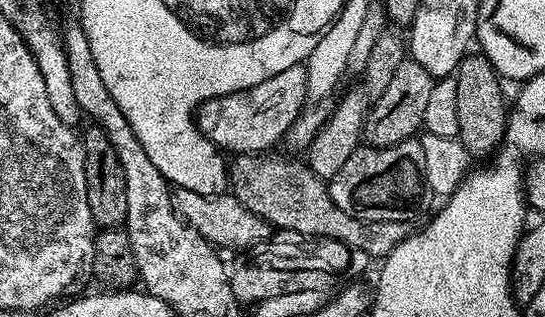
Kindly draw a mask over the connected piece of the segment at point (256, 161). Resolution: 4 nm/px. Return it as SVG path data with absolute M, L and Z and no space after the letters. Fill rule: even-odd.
M239 155L229 165L229 189L253 215L276 230L288 229L288 234L300 233L306 237L337 239L356 254L382 259L393 247L409 235L406 221L397 219L357 219L345 215L329 195L328 182L319 177L302 160L286 161L272 155ZM279 228L279 229L278 229Z

